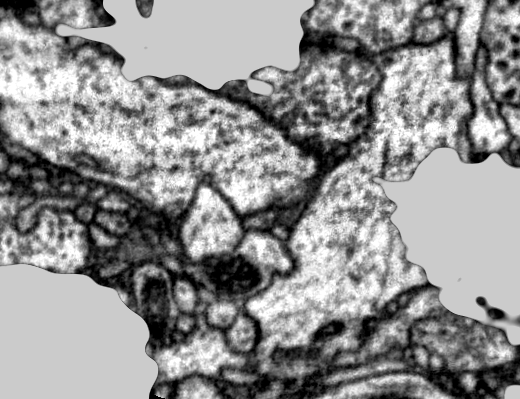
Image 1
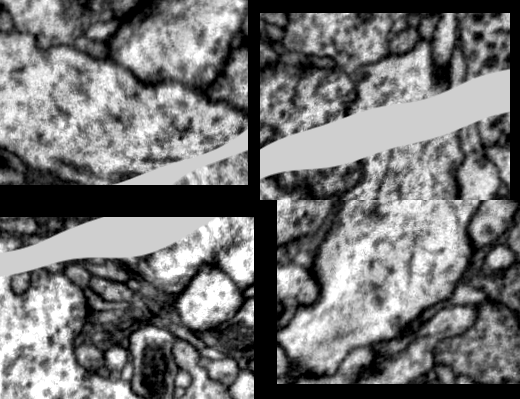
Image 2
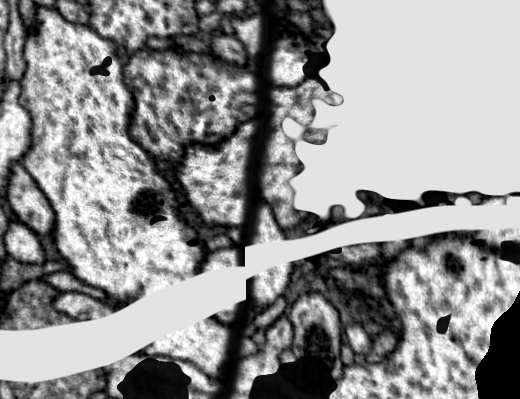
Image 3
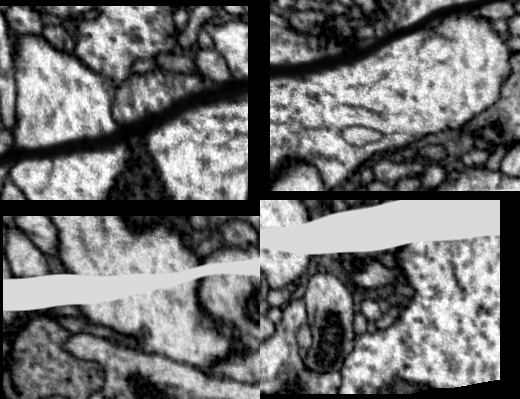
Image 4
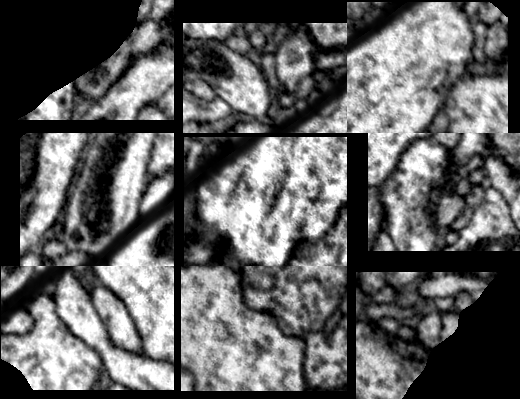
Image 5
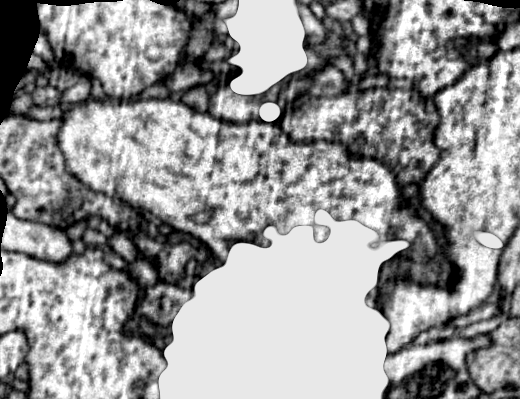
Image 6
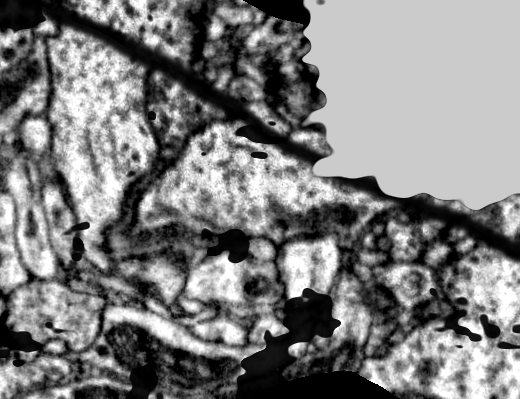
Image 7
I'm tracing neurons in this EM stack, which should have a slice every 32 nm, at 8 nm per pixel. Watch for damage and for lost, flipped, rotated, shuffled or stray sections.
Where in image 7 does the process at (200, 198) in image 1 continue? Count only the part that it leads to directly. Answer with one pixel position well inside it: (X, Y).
(308, 267)

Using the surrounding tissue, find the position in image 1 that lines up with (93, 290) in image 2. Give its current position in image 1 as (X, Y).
(97, 225)

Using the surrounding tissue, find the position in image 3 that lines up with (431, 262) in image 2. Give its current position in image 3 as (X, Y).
(92, 246)

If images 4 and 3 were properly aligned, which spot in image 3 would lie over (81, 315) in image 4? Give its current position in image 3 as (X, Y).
(76, 275)

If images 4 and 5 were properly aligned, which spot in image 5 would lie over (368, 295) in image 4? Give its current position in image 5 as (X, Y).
(269, 52)

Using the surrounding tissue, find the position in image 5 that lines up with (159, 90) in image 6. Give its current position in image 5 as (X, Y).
(440, 126)

